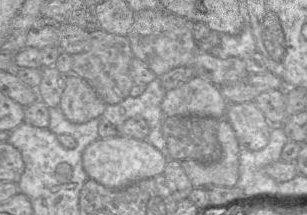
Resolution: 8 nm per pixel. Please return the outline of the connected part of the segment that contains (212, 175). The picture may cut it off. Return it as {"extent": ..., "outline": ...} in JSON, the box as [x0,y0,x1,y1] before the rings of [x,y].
{"extent":[181,118,240,188],"outline":[[[225,118],[219,120],[217,137],[222,148],[222,157],[218,162],[201,164],[194,160],[181,161],[181,166],[194,188],[235,187],[238,182],[240,144]]]}

